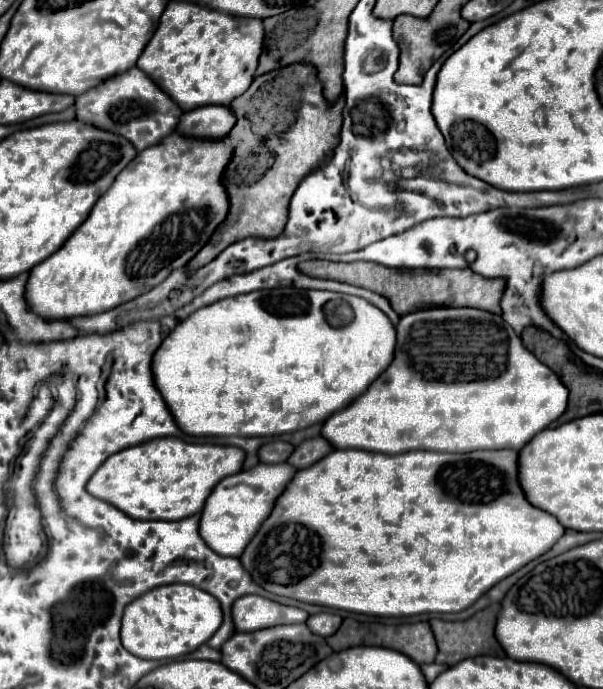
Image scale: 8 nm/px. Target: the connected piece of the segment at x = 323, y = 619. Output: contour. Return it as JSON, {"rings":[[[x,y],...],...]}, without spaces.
{"rings":[[[320,612],[320,614],[310,616],[306,624],[308,624],[308,628],[310,628],[314,634],[328,638],[328,636],[332,636],[332,634],[340,628],[340,622],[342,622],[342,618],[340,618],[338,614]]]}

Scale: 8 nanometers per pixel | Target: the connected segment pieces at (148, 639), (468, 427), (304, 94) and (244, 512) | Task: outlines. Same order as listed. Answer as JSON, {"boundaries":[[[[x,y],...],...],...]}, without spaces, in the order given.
{"boundaries":[[[[168,584],[142,594],[126,606],[120,636],[122,646],[138,658],[174,660],[208,642],[220,624],[222,610],[214,596],[190,584]]],[[[426,308],[402,316],[396,330],[398,344],[388,370],[374,380],[354,404],[324,422],[322,436],[336,448],[358,448],[384,454],[408,450],[520,450],[568,408],[568,388],[546,364],[522,346],[522,340],[502,316],[476,308]]],[[[292,64],[262,74],[254,78],[250,88],[230,104],[230,110],[236,116],[236,124],[228,134],[228,140],[234,144],[234,152],[222,174],[222,184],[228,192],[230,210],[226,220],[214,230],[214,236],[210,236],[208,244],[194,256],[190,264],[186,264],[188,274],[194,274],[198,268],[206,266],[224,248],[228,248],[234,242],[240,242],[250,236],[276,238],[284,230],[288,220],[288,202],[294,190],[308,174],[312,174],[322,164],[326,164],[332,158],[334,148],[338,146],[340,126],[342,126],[342,106],[344,106],[342,96],[338,98],[336,104],[332,106],[326,104],[322,96],[322,84],[316,78],[316,70],[310,64]]],[[[258,464],[250,470],[242,470],[222,480],[208,496],[200,518],[200,536],[220,556],[242,556],[246,544],[254,538],[254,532],[262,526],[262,520],[270,516],[274,500],[282,494],[282,488],[290,484],[290,476],[298,472],[292,464]]]]}

